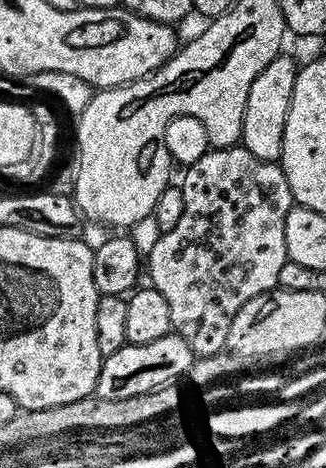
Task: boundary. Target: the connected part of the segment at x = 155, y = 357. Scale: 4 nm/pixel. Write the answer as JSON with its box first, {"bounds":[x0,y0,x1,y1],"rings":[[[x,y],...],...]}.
{"bounds":[95,331,196,401],"rings":[[[170,331],[159,341],[151,343],[129,343],[120,347],[113,355],[104,356],[101,372],[97,378],[95,395],[97,399],[120,401],[144,390],[153,390],[166,383],[176,382],[186,376],[196,359],[192,349],[181,334]]]}

